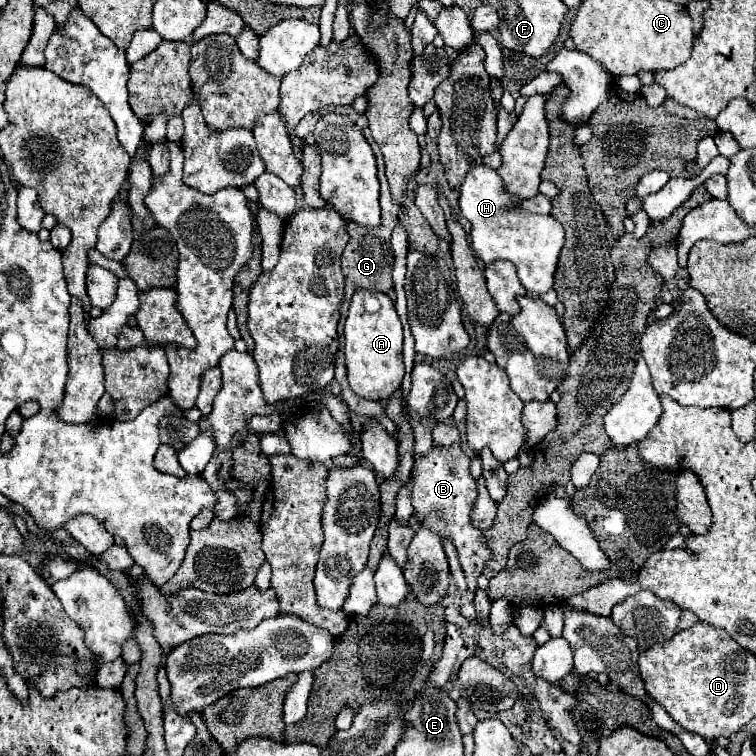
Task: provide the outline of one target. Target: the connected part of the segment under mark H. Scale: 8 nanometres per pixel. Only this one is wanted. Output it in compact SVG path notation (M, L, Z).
M484 164L472 168L466 174L466 178L464 178L462 186L460 186L460 212L472 224L470 240L472 240L474 254L484 264L490 264L494 260L510 260L516 266L518 278L520 278L522 286L526 288L526 292L530 296L540 296L540 294L544 294L544 292L548 292L552 288L558 256L560 256L560 250L564 246L564 230L562 230L562 224L558 220L554 220L552 216L522 210L520 204L522 204L522 200L518 196L514 196L514 194L504 190L504 182L496 174L496 170L484 166Z

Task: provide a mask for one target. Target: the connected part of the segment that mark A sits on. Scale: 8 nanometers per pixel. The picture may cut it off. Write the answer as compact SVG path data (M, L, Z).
M358 290L352 296L348 318L344 324L346 368L350 388L366 400L390 398L402 384L402 324L390 296L380 292Z

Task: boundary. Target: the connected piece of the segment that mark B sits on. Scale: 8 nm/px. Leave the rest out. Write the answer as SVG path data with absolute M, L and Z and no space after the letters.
M456 442L452 446L432 446L426 454L414 456L414 466L410 474L410 498L414 516L420 526L434 530L442 540L448 538L460 558L468 588L476 590L476 578L482 574L486 562L490 560L490 546L486 538L482 538L482 530L472 524L472 510L478 498L478 482L468 472L470 458L462 452L462 446Z

